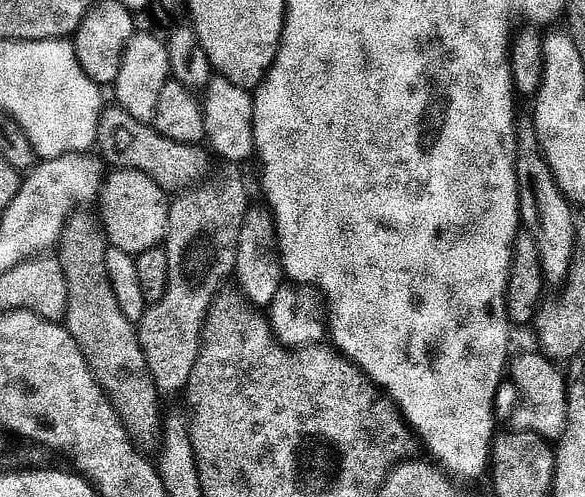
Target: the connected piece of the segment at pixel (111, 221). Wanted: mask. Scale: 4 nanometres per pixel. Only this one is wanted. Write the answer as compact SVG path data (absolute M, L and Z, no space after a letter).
M134 169L114 170L106 178L97 202L97 209L102 212L99 221L108 244L134 257L166 242L170 206L170 196L147 173Z

